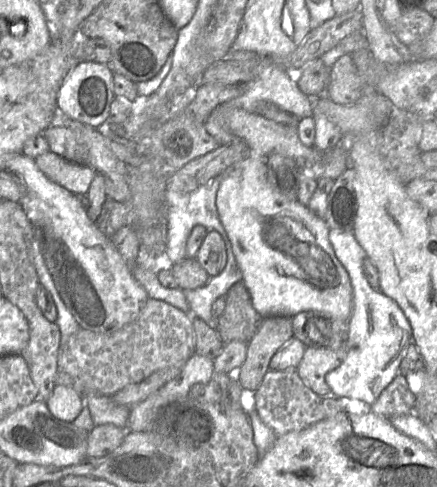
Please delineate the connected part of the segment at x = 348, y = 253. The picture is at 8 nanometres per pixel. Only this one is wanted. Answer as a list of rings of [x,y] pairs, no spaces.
[[[330,229],[329,240],[336,257],[349,274],[353,308],[348,320],[347,355],[340,366],[326,374],[325,382],[332,396],[371,405],[393,379],[401,374],[400,364],[409,347],[415,344],[412,328],[398,304],[381,290],[370,286],[363,272],[367,254],[354,233]]]

